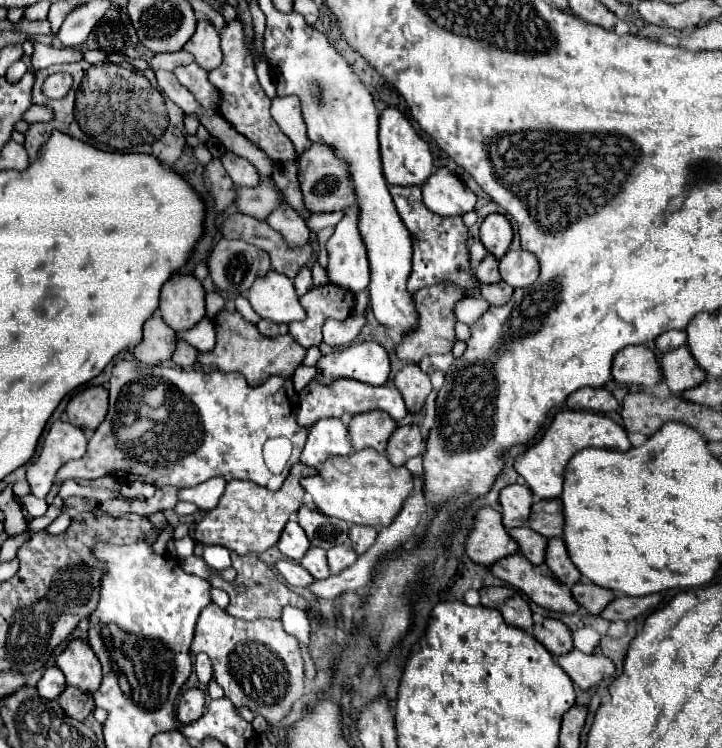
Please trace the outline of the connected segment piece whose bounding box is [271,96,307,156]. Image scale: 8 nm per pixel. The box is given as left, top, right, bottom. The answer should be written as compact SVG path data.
M275 96L271 100L271 114L273 114L273 120L277 120L277 124L281 126L281 130L291 138L291 142L295 142L297 156L299 156L305 150L305 144L307 144L305 122L301 118L299 98L295 98L295 96L285 96L285 98Z

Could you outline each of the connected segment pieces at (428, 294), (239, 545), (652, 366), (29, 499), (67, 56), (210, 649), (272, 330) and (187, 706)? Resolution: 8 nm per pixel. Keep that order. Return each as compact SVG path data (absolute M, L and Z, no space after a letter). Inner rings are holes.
M431 286L431 288L423 288L417 290L417 328L413 328L411 332L407 332L401 342L395 344L395 354L399 360L407 360L407 362L419 362L423 356L429 354L447 354L451 352L453 340L455 340L455 314L453 314L453 306L457 300L463 298L463 292L457 286Z
M299 462L291 468L289 476L285 478L283 486L277 492L271 492L271 490L257 486L253 482L247 482L247 480L227 482L219 504L209 512L205 510L203 516L195 522L195 530L193 530L195 542L205 544L205 546L217 544L217 546L223 546L223 548L237 552L237 554L265 552L267 548L277 544L281 530L285 528L289 516L293 512L297 512L303 504L305 490L301 488L299 480L305 476L315 476L315 474L317 474L315 468L309 468L309 466Z
M627 346L615 354L613 360L613 378L617 382L641 384L641 386L657 386L663 382L661 366L655 360L655 354L645 346Z
M32 494L21 498L20 505L28 511L32 518L44 515L48 509L48 504L45 499L37 498Z
M35 44L31 66L33 70L41 70L51 64L67 64L67 62L77 62L77 60L83 60L83 52L79 48L57 48L57 46Z
M209 604L197 620L191 652L205 652L211 658L215 680L235 706L247 706L269 724L281 722L291 712L291 706L305 694L299 644L295 636L285 632L281 620L247 622L231 618L217 604Z
M261 320L257 324L259 332L267 338L275 338L275 336L281 336L281 334L287 334L287 324L277 324L277 322L271 322L271 320Z
M189 688L179 698L177 720L181 724L191 724L197 718L201 718L203 710L205 710L205 696L203 696L203 692L199 688Z

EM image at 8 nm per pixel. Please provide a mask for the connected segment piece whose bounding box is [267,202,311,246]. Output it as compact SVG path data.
M281 202L277 210L267 216L267 224L273 226L273 230L281 232L289 246L305 246L309 242L311 230L307 230L305 220L285 202Z

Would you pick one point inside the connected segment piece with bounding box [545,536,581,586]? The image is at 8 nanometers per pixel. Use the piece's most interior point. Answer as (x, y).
(558, 560)

